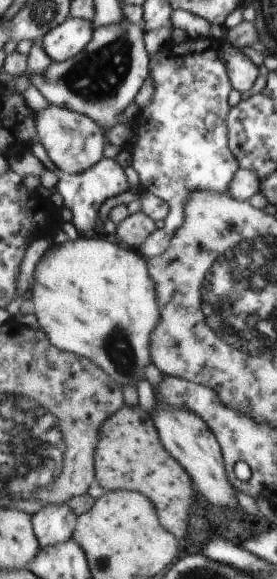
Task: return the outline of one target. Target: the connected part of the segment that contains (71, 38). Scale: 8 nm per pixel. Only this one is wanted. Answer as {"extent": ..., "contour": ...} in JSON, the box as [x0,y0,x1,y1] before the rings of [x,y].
{"extent":[43,17,95,62],"contour":[[[69,17],[43,37],[43,48],[54,62],[65,62],[84,52],[95,31],[92,21]]]}

